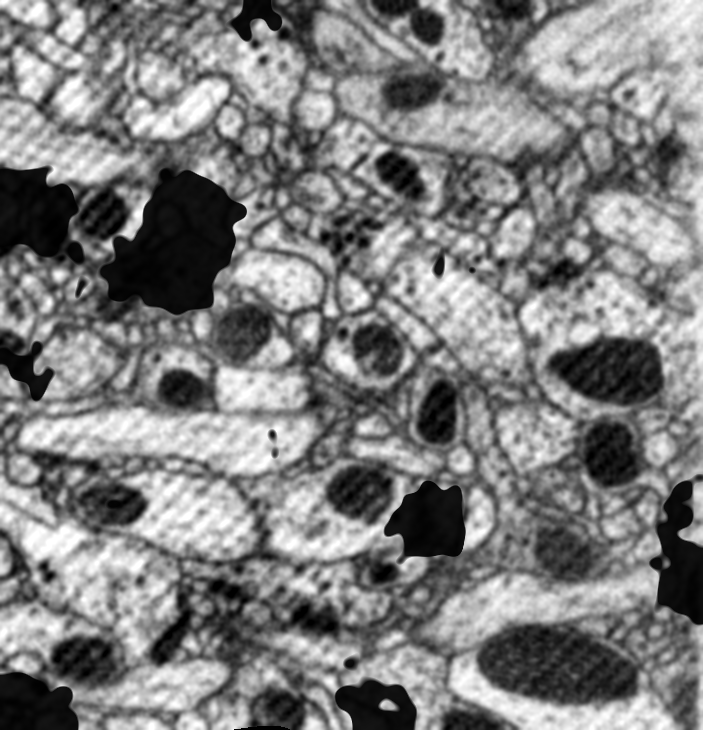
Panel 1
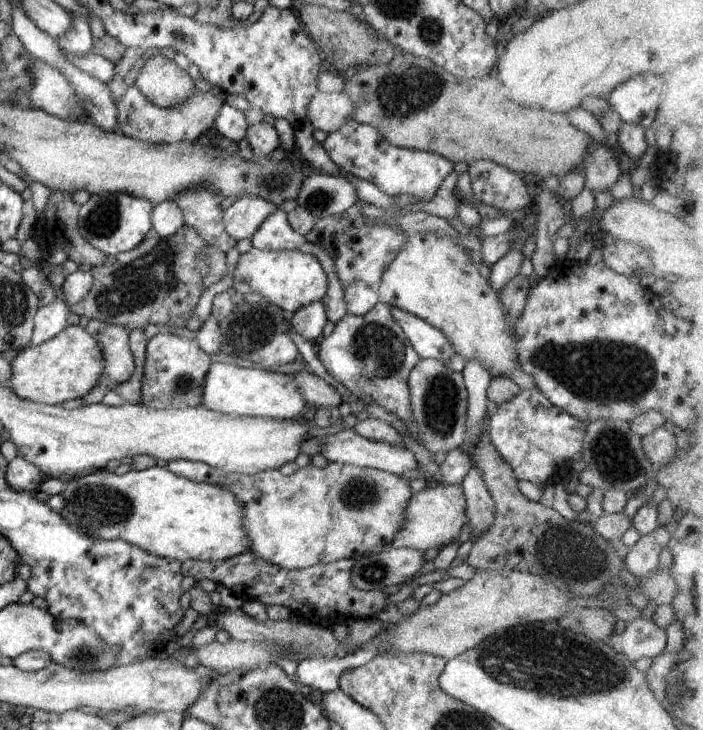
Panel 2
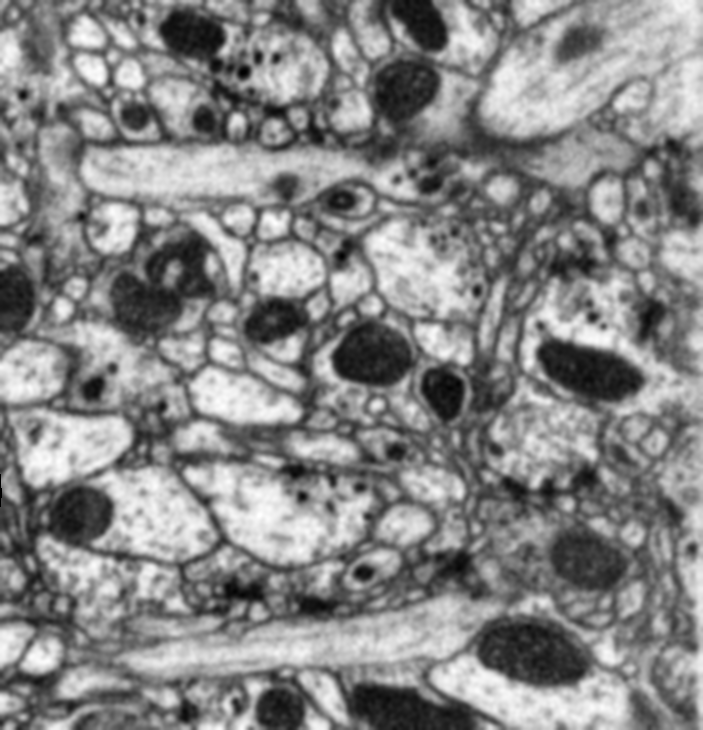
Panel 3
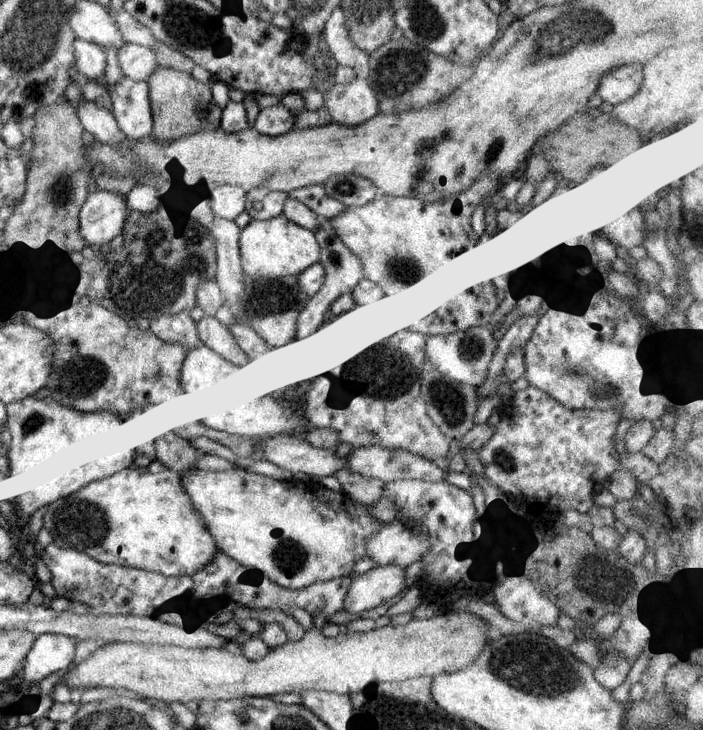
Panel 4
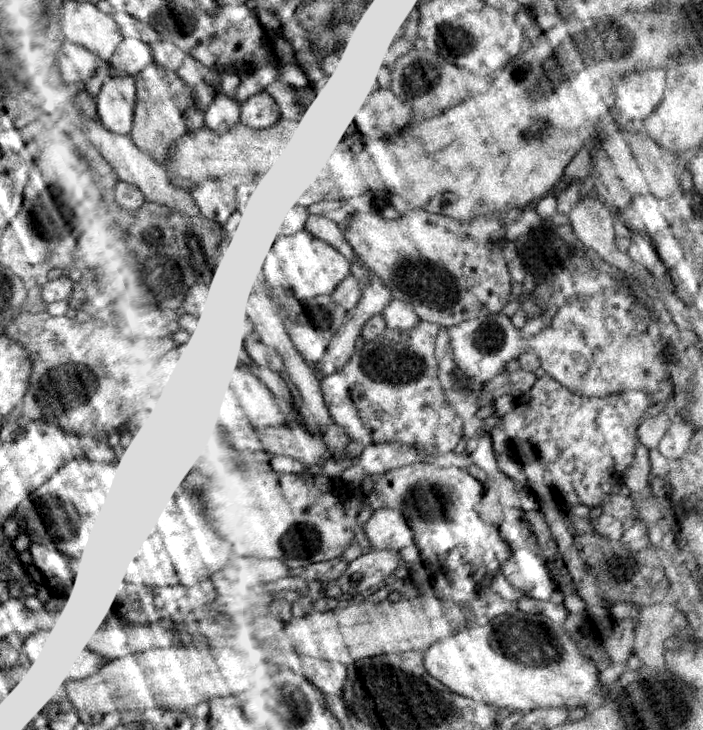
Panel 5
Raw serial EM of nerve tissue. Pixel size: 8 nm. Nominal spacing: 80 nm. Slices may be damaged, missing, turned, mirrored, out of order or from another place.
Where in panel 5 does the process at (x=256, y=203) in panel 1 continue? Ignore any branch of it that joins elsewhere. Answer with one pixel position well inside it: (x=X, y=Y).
(x=214, y=199)

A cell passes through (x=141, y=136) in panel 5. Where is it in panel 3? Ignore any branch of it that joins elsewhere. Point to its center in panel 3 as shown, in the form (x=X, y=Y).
(x=188, y=111)

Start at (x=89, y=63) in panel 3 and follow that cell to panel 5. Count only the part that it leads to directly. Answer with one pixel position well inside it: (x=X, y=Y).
(x=78, y=64)

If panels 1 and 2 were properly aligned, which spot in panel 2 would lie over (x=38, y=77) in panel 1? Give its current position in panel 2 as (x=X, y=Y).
(x=38, y=77)

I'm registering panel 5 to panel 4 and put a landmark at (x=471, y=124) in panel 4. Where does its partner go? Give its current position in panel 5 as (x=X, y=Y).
(x=493, y=137)

